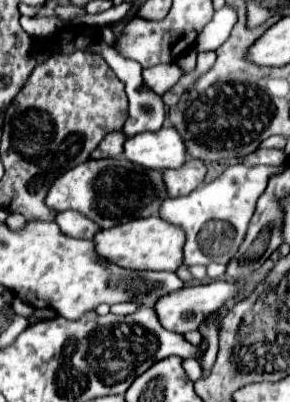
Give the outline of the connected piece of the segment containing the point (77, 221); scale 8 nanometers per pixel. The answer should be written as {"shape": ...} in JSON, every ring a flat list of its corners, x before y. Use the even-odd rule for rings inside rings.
{"shape":[[58,212,54,222,58,224,58,228,72,238,86,238,90,240,100,228,94,226,94,222,90,222,90,218,82,218,82,214,74,214,74,212]]}

